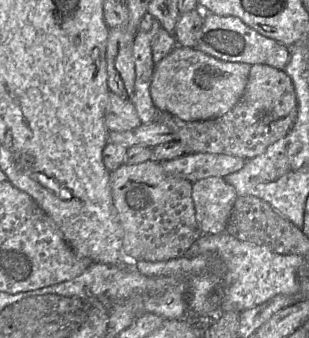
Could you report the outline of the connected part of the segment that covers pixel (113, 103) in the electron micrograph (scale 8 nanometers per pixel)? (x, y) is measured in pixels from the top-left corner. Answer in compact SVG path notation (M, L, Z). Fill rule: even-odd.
M109 91L105 114L105 123L109 131L128 131L141 125L132 100L124 99Z

